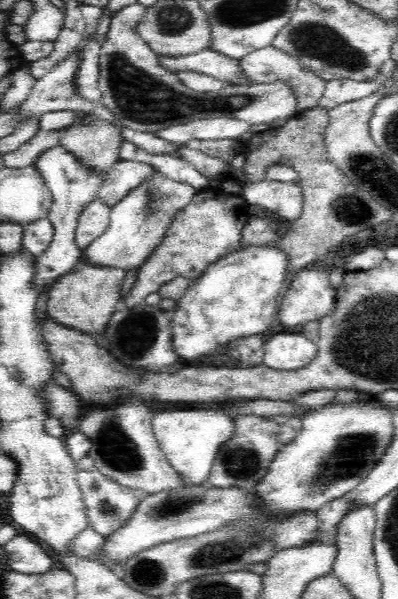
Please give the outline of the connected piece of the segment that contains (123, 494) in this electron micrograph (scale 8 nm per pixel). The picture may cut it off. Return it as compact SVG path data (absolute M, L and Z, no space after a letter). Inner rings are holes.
M90 456L76 461L76 481L85 503L86 515L95 533L109 541L115 538L136 517L143 501L138 493L123 488L121 485L107 479L97 470Z

